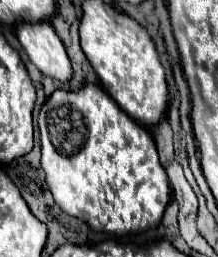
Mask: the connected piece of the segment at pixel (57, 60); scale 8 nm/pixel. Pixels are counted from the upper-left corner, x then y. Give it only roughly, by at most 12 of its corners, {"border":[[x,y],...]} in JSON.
{"border":[[48,21],[18,23],[16,37],[42,75],[72,77]]}

